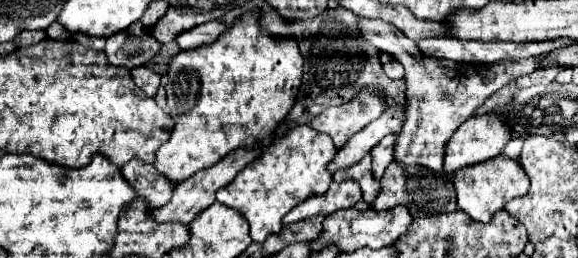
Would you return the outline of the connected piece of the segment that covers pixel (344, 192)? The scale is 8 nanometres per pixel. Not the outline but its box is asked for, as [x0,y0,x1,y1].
[283,181,361,225]

